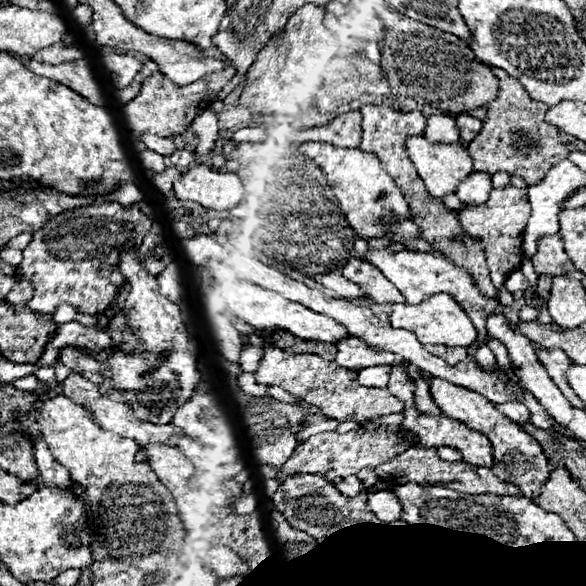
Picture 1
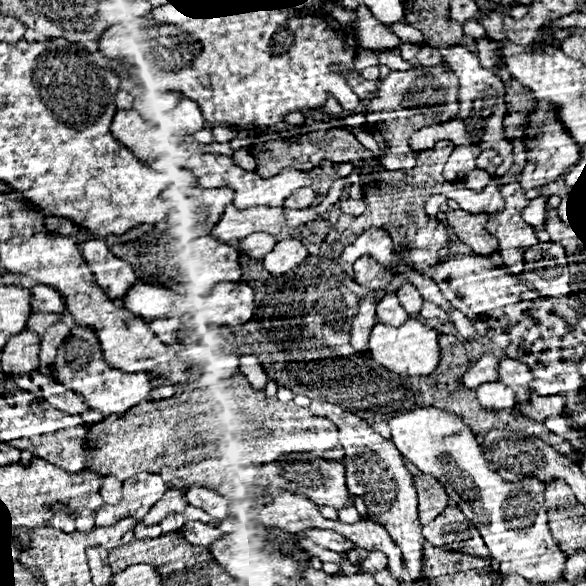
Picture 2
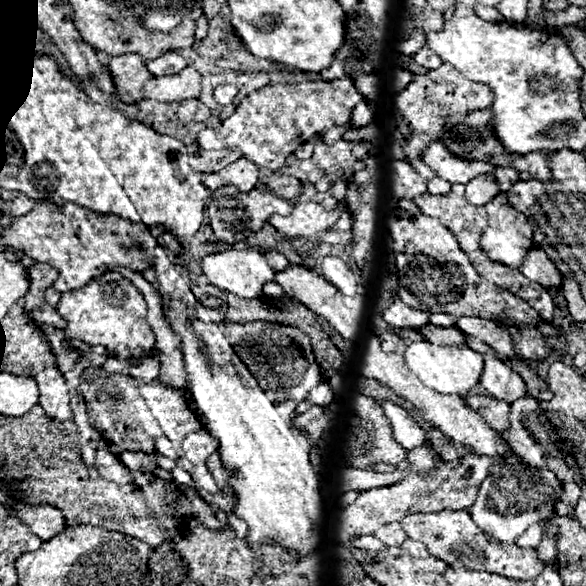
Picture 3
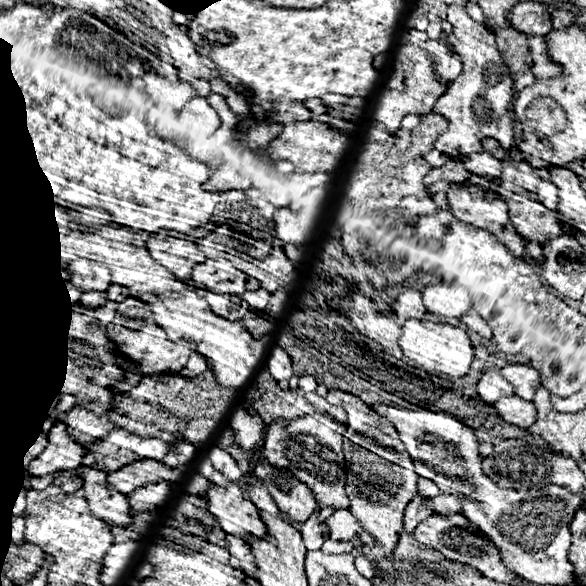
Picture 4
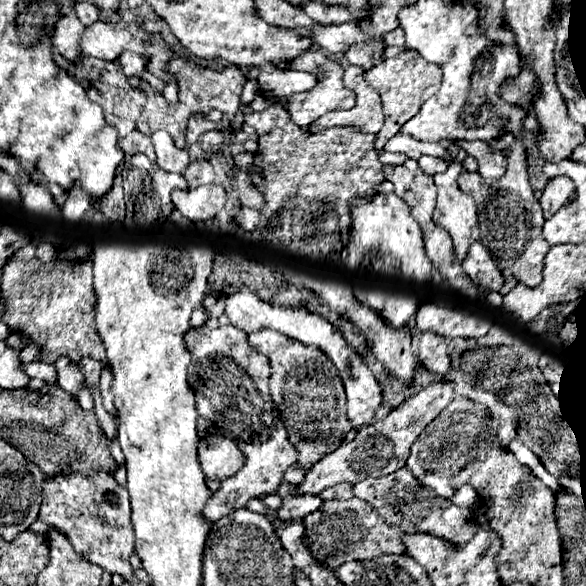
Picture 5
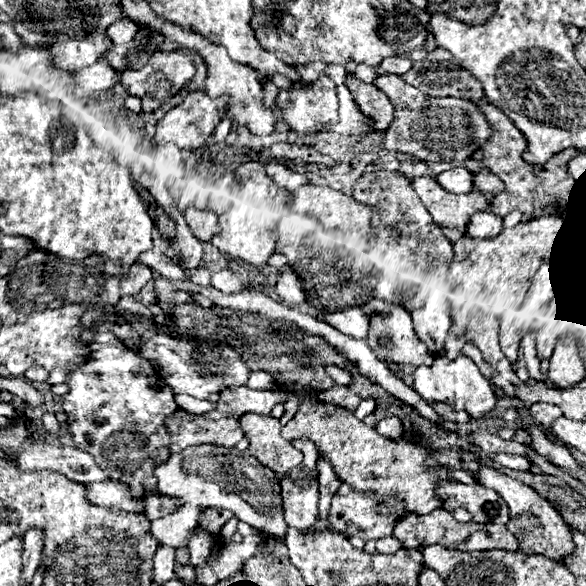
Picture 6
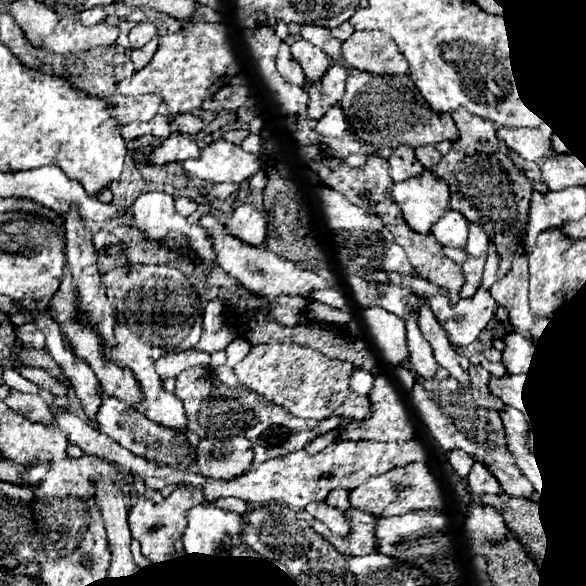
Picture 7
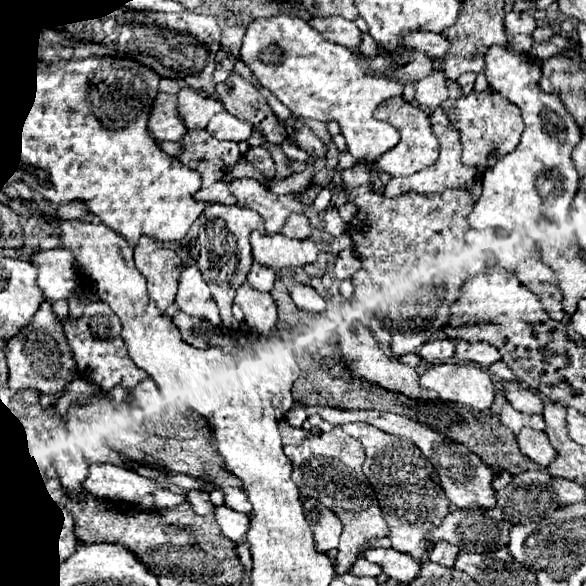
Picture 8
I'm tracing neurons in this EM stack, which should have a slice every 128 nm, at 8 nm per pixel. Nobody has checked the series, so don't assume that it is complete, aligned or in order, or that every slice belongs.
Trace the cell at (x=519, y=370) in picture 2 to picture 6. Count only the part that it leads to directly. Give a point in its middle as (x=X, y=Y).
(x=350, y=322)

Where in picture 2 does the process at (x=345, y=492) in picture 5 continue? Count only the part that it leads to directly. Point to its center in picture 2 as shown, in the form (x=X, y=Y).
(x=433, y=497)

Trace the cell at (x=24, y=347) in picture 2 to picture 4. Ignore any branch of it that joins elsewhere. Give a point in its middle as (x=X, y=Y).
(x=105, y=314)

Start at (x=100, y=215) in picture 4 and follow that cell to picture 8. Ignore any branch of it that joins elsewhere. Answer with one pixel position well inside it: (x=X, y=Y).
(x=72, y=210)

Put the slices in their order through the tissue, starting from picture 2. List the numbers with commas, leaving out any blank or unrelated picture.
2, 4, 8, 5, 3, 7, 1, 6

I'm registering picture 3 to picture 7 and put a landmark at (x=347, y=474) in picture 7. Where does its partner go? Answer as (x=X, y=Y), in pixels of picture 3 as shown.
(x=397, y=518)

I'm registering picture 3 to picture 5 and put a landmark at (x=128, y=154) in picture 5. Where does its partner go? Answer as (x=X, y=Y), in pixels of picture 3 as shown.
(x=215, y=182)

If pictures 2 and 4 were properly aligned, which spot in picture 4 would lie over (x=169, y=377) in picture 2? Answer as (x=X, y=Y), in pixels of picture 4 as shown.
(x=220, y=346)

